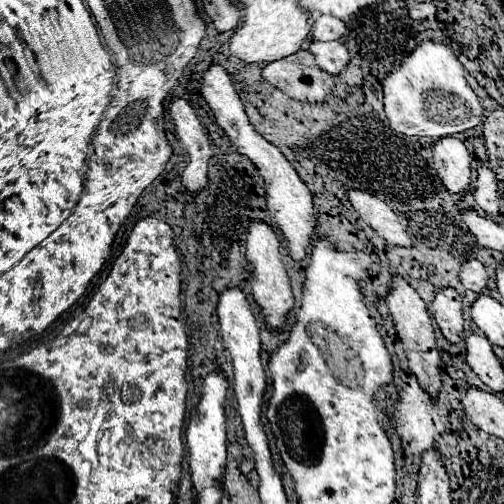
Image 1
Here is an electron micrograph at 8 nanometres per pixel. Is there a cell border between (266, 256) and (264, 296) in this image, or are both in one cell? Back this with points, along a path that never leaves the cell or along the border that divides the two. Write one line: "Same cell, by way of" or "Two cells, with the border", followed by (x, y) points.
Same cell, by way of (271, 276)

